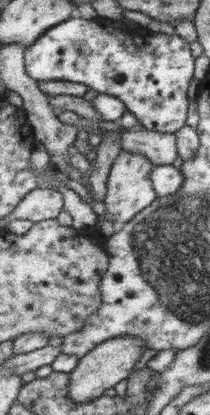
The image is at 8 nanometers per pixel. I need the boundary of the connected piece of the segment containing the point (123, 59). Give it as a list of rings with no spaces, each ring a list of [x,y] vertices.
[[[96,16],[94,19],[70,18],[49,28],[35,44],[25,47],[25,72],[36,81],[71,81],[86,84],[102,95],[120,99],[127,110],[147,130],[175,134],[185,122],[187,112],[187,84],[193,72],[193,58],[187,42],[176,34],[154,33],[143,36],[127,26]]]

